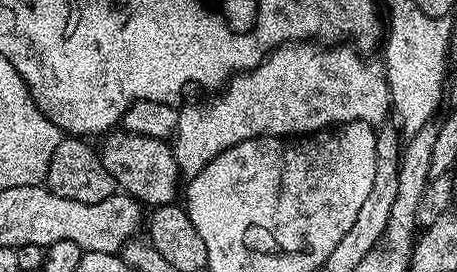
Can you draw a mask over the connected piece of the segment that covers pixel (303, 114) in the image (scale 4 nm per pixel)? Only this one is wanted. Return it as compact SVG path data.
M306 40L304 42L288 42L286 46L280 46L279 49L273 50L267 55L259 65L253 70L245 70L237 74L225 83L223 89L210 102L193 102L190 106L181 106L177 112L177 131L173 134L171 145L173 155L177 161L177 167L180 168L182 175L186 179L194 178L215 156L227 152L227 148L235 148L235 144L243 144L243 140L252 138L264 138L266 136L308 136L323 130L336 127L338 124L346 122L367 122L370 124L381 124L386 121L385 118L391 114L391 99L389 97L389 85L385 79L385 67L380 61L368 62L365 58L360 58L358 51L349 44L329 44L333 46L317 46L316 41Z

